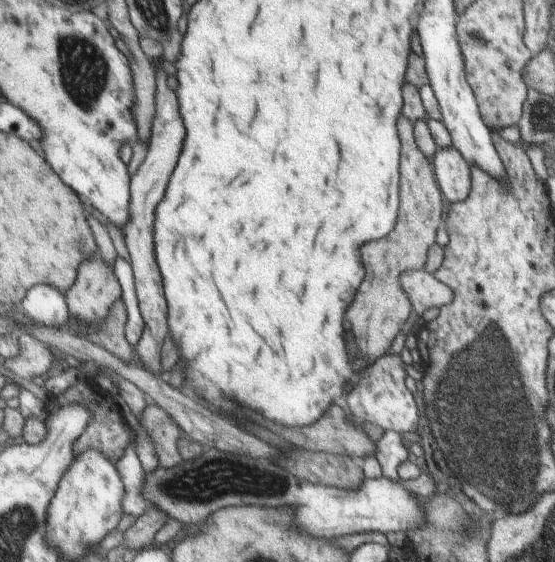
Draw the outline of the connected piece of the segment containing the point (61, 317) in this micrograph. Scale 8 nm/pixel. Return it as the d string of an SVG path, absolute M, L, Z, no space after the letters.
M45 284L36 285L29 291L21 309L37 325L61 328L70 321L66 293Z

